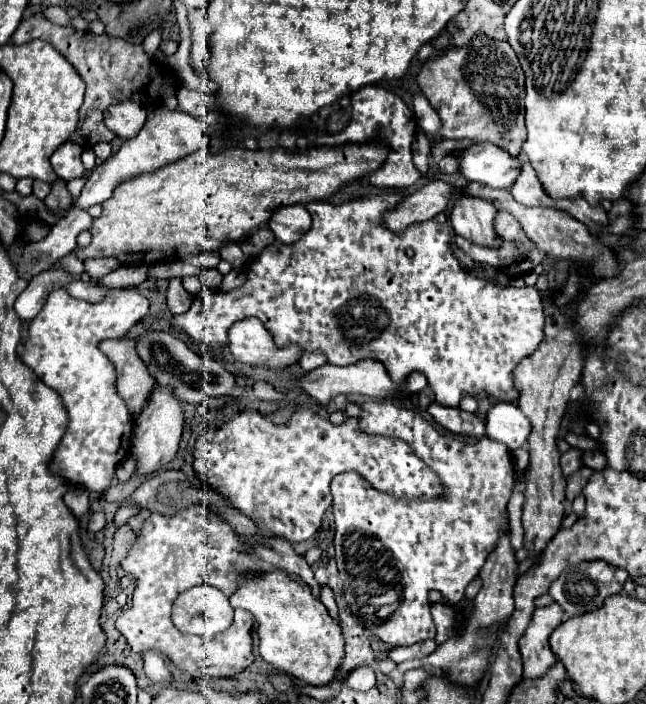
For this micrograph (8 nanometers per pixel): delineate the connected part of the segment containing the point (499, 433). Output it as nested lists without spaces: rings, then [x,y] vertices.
[[[496,403],[486,417],[486,435],[514,451],[526,443],[530,435],[530,421],[518,409],[518,405]]]

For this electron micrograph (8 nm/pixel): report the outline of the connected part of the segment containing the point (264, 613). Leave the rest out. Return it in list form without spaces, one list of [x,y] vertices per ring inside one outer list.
[[[274,569],[270,573],[260,573],[260,575],[244,575],[240,579],[238,591],[230,597],[230,605],[246,609],[254,615],[258,623],[258,637],[260,637],[260,649],[258,649],[260,657],[266,663],[270,663],[274,669],[284,671],[286,675],[292,675],[314,687],[328,685],[334,679],[344,659],[344,637],[340,625],[328,615],[322,601],[312,597],[310,587],[298,583],[298,577],[286,575],[280,569]]]

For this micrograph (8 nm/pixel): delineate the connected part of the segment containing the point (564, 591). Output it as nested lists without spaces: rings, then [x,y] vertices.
[[[586,561],[578,565],[568,565],[558,579],[552,581],[548,595],[570,615],[584,615],[588,611],[594,611],[596,607],[602,607],[604,599],[608,595],[616,595],[622,591],[624,581],[628,579],[628,573],[620,567],[614,567],[606,561]]]

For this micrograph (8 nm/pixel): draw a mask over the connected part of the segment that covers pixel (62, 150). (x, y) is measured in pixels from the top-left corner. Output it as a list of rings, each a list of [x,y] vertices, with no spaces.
[[[68,141],[68,143],[62,143],[54,155],[52,155],[52,169],[56,171],[56,175],[64,181],[70,181],[70,179],[76,179],[76,177],[84,177],[84,165],[80,161],[80,155],[82,155],[82,147]]]

